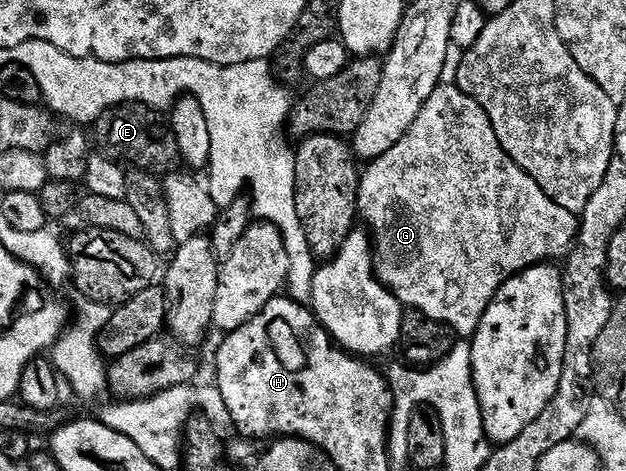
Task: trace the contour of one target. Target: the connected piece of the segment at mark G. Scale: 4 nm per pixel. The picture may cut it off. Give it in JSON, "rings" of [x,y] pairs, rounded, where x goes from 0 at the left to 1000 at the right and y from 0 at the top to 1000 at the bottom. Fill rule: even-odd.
{"rings":[[[728,178],[700,183],[696,195],[690,195],[690,204],[684,204],[677,229],[671,229],[671,246],[665,246],[665,255],[658,263],[658,272],[652,272],[645,297],[639,297],[639,306],[633,306],[633,314],[620,314],[620,323],[613,323],[613,331],[596,338],[586,352],[591,355],[586,361],[583,355],[572,380],[572,450],[577,469],[585,469],[581,480],[594,507],[596,567],[601,588],[612,607],[629,618],[644,652],[669,658],[671,665],[690,679],[703,679],[711,692],[719,692],[733,720],[756,720],[780,645],[786,645],[796,614],[819,582],[831,580],[842,565],[858,565],[874,552],[903,550],[923,503],[925,456],[907,450],[907,442],[895,442],[895,433],[888,433],[888,425],[877,420],[863,399],[863,391],[856,391],[856,382],[850,382],[850,374],[843,374],[843,365],[837,365],[837,357],[831,357],[819,344],[812,331],[812,323],[805,323],[799,297],[792,297],[792,280],[773,238],[773,229],[767,229],[764,214],[743,200]]]}

